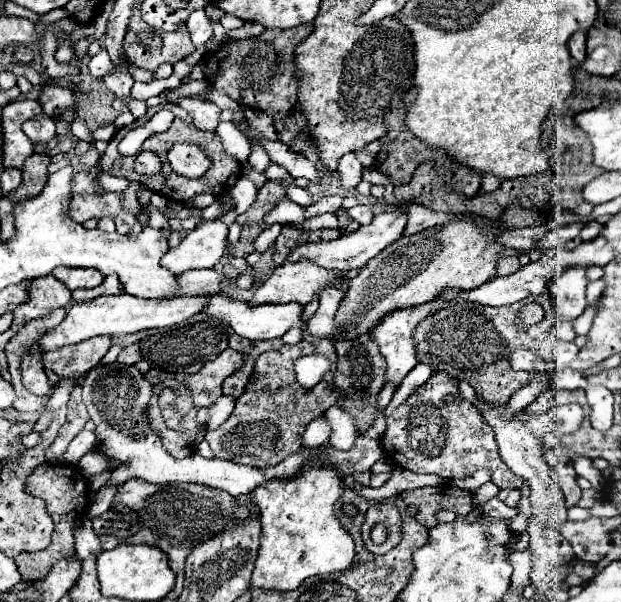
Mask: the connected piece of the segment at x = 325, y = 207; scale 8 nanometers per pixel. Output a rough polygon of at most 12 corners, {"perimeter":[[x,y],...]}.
{"perimeter":[[328,196],[305,208],[312,218],[325,213],[336,213],[342,197]]}

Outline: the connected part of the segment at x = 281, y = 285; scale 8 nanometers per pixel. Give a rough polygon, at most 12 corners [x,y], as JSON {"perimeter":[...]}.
{"perimeter":[[283,263],[247,303],[307,305],[337,271]]}

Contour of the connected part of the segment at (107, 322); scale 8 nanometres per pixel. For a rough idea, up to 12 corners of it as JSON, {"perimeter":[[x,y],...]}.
{"perimeter":[[129,293],[75,303],[37,343],[43,351],[95,335],[177,327],[209,297]]}

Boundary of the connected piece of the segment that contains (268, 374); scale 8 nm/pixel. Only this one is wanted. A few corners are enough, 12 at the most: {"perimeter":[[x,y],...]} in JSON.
{"perimeter":[[297,345],[257,357],[231,417],[205,433],[217,459],[271,467],[339,401],[303,391]]}

